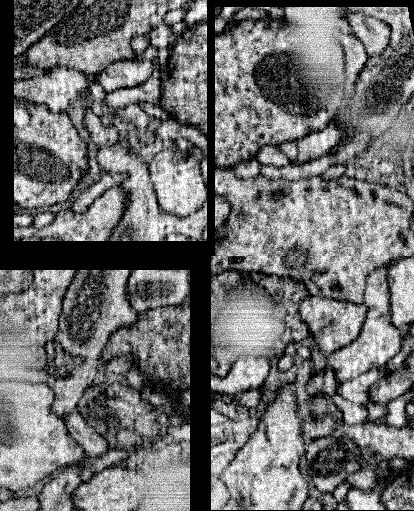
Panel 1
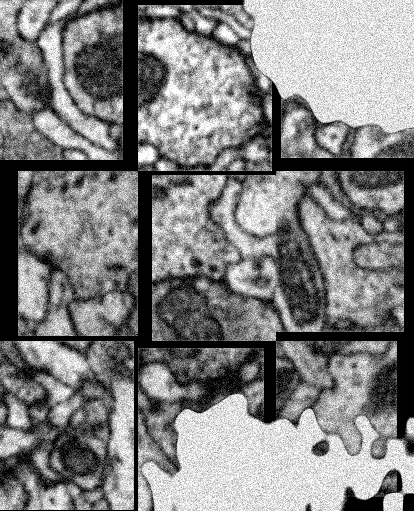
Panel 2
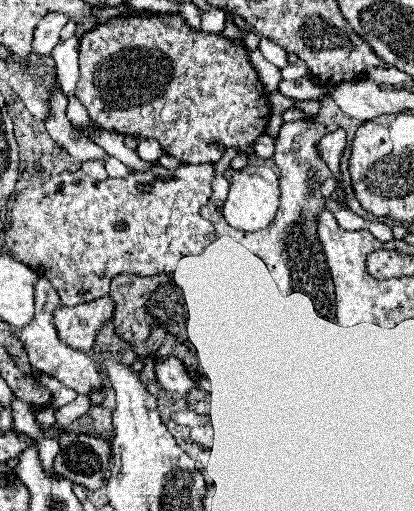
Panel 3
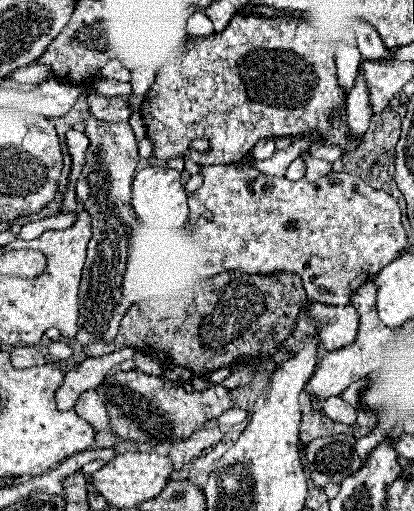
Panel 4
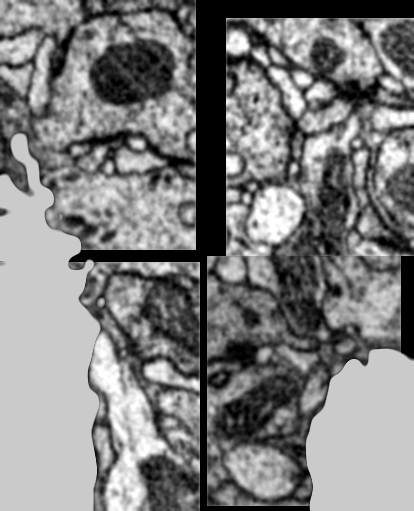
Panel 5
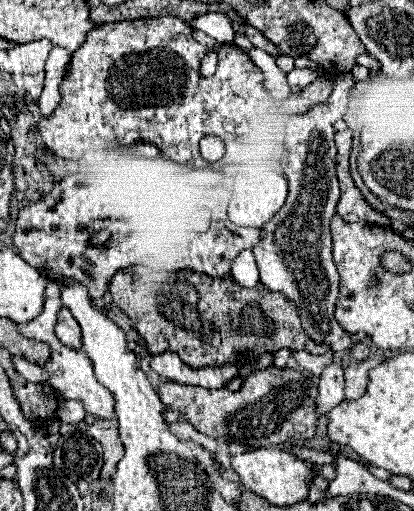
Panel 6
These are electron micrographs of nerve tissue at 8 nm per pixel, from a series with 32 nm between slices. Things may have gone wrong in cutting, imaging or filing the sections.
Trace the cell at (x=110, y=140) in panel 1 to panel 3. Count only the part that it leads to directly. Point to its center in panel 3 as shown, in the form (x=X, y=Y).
(x=333, y=146)

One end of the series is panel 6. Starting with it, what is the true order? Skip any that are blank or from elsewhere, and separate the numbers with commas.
6, 5, 4, 3, 2, 1

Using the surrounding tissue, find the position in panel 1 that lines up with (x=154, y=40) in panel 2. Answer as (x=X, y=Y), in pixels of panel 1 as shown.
(x=262, y=42)

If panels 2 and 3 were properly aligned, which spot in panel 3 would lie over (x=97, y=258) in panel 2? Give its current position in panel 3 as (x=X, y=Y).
(x=80, y=264)

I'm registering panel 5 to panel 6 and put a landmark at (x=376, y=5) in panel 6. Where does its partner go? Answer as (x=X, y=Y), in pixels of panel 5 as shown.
(x=395, y=22)

